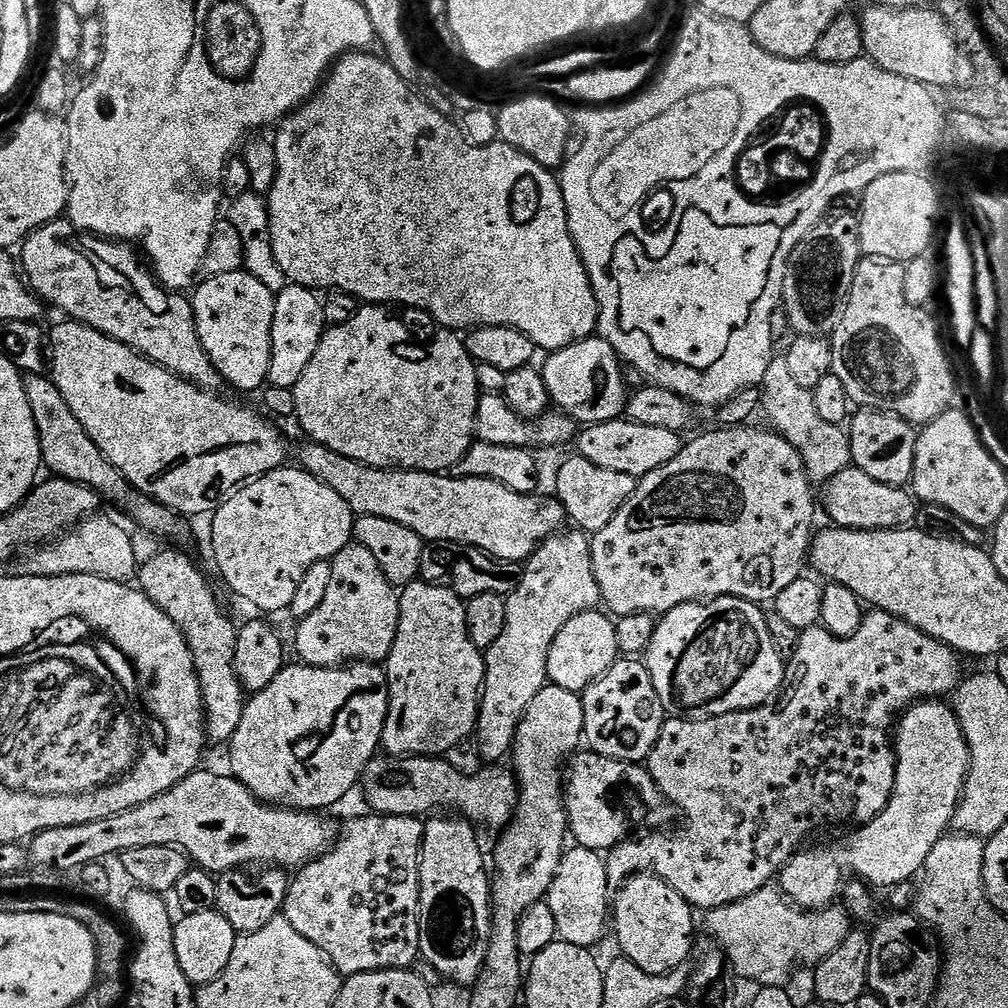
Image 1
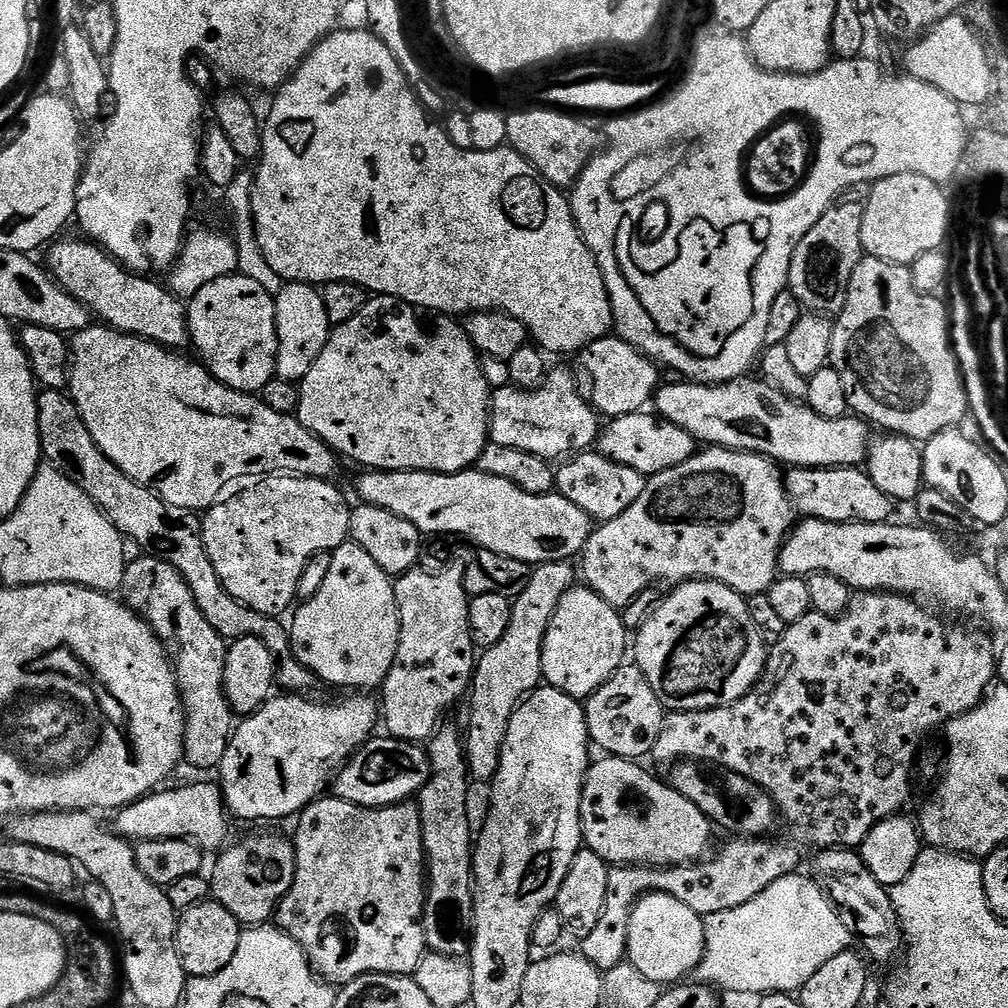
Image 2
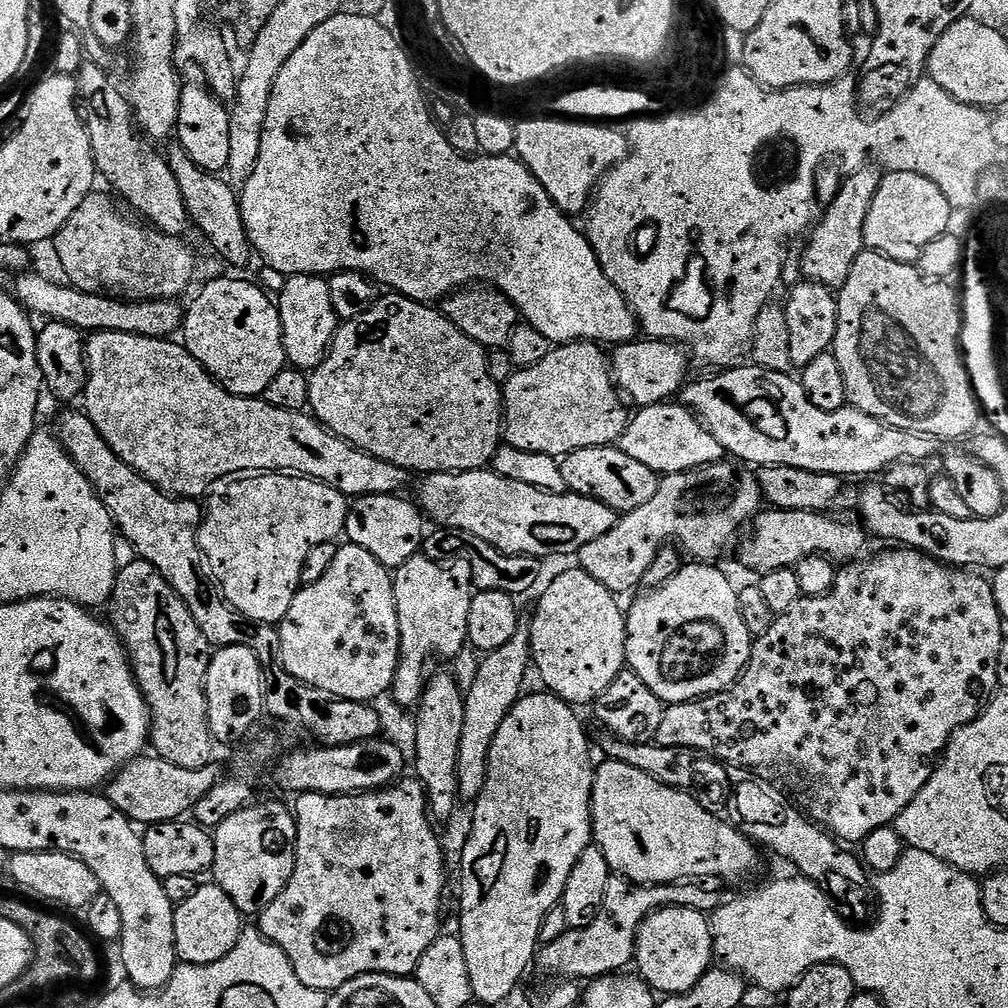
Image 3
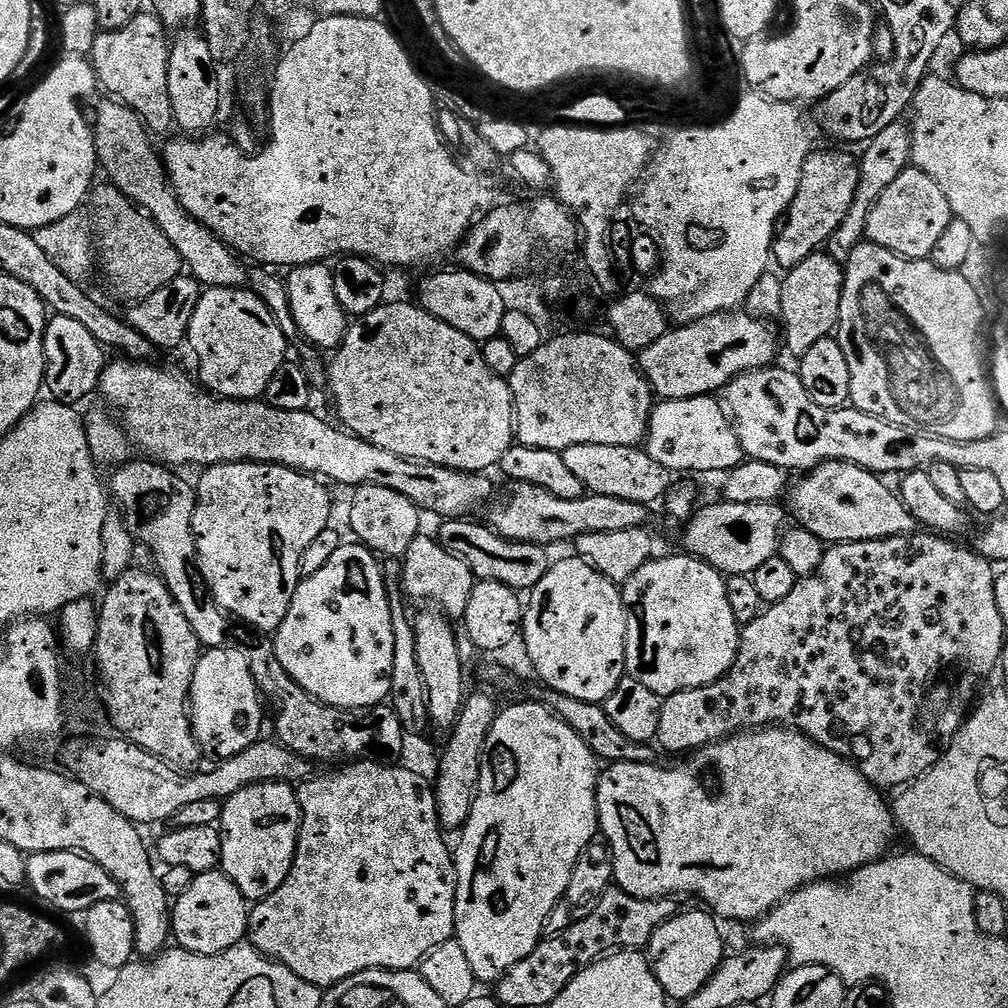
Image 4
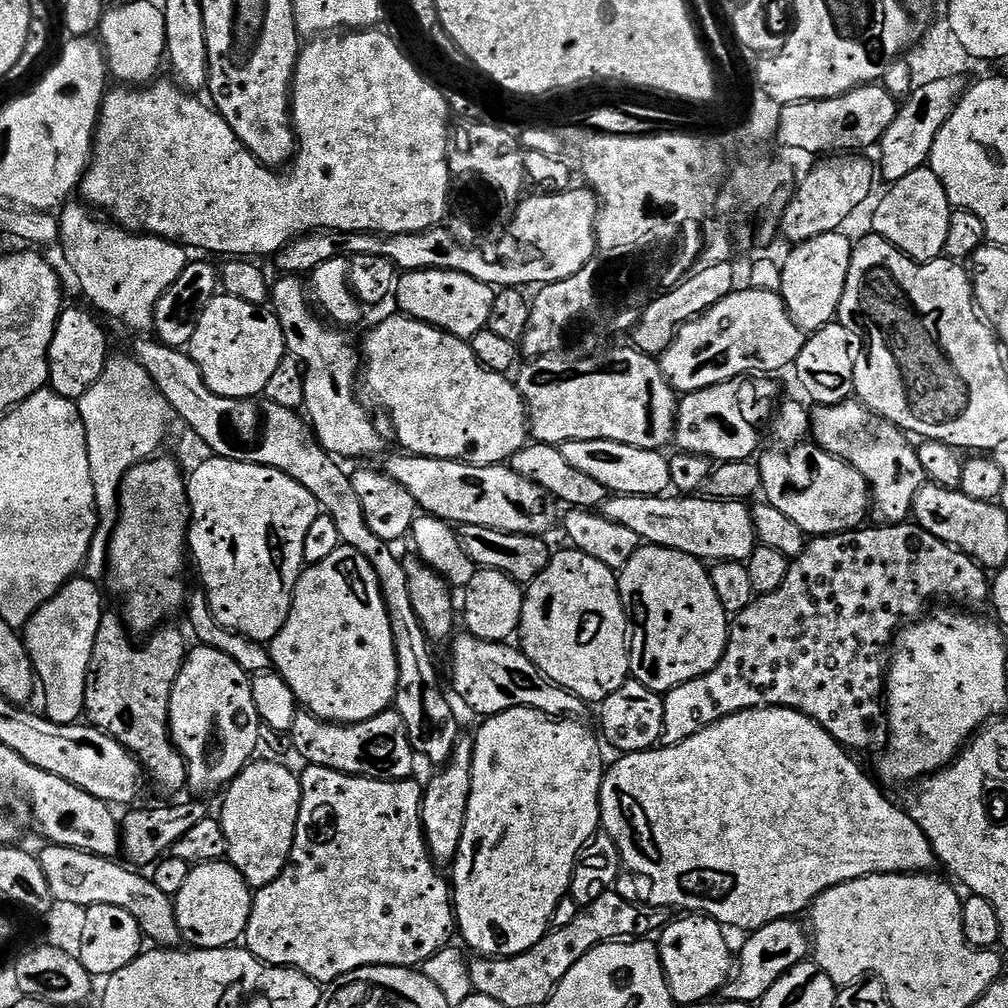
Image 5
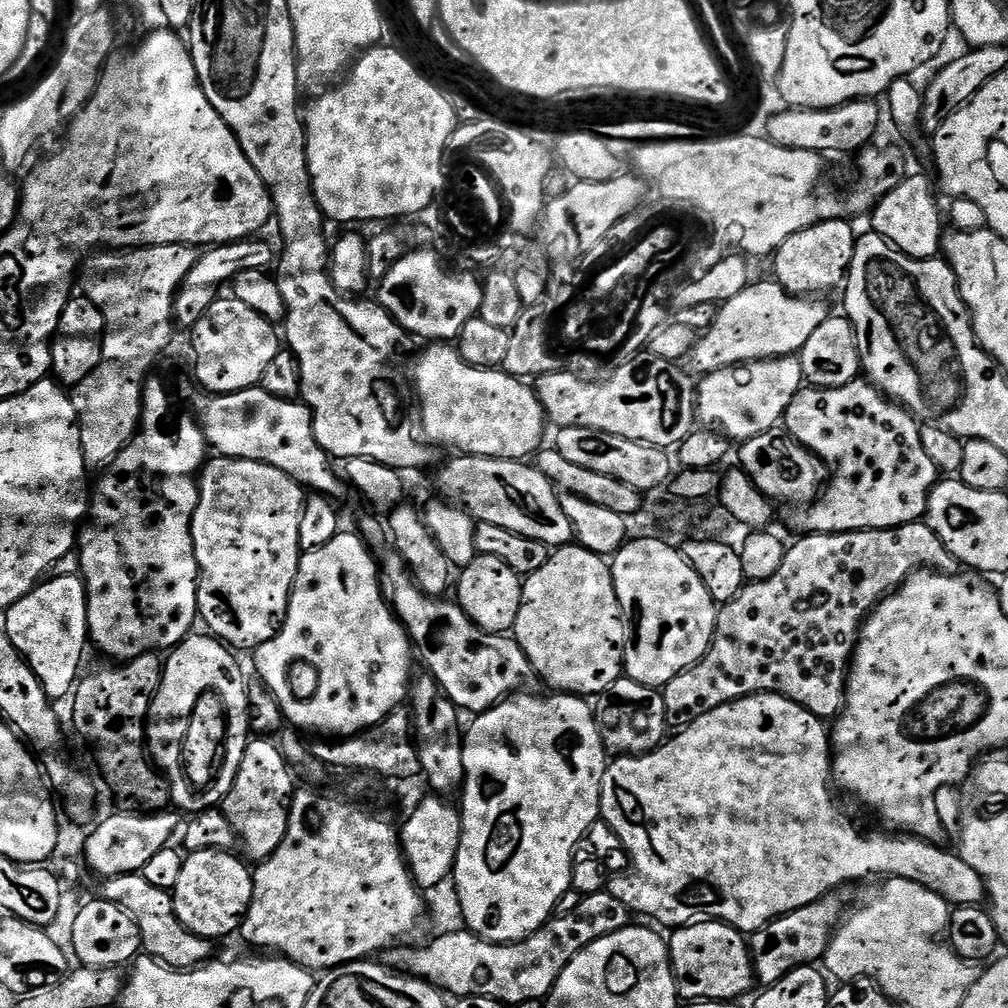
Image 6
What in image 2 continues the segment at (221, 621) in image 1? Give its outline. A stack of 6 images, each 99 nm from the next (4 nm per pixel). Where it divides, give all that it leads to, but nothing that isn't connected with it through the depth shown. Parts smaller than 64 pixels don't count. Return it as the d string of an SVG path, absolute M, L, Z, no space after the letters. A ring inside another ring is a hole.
M141 554L136 560L127 561L122 600L152 627L156 637L167 648L172 666L176 669L176 681L180 687L180 698L184 701L186 713L184 760L192 763L196 768L217 767L216 769L219 769L225 763L226 746L234 731L234 711L230 701L227 700L223 682L229 641L220 636L218 630L214 630L214 626L206 622L206 618L202 618L202 610L198 610L198 602L194 602L194 594L182 578L182 574L178 574L175 566L159 555Z

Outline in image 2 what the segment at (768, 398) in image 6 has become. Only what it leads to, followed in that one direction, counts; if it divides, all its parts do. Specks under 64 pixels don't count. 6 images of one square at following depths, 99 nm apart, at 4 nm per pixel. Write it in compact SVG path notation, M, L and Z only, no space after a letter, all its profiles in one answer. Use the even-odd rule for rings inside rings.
M642 411L609 419L598 437L598 450L606 458L622 462L622 466L630 466L641 472L645 478L651 478L657 472L670 470L695 456L698 441L689 432L682 430L682 426L674 426L647 411Z

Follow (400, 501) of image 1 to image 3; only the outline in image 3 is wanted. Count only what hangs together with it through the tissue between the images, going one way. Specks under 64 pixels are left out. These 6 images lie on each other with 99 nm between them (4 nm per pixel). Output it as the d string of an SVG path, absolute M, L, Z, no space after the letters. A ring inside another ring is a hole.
M477 470L475 472L434 472L423 477L420 484L419 507L433 525L451 529L452 532L468 532L477 540L494 546L506 555L516 556L572 556L575 557L594 538L610 534L614 530L618 513L610 510L594 498L578 496L575 492L550 494L526 482L498 475L494 470Z

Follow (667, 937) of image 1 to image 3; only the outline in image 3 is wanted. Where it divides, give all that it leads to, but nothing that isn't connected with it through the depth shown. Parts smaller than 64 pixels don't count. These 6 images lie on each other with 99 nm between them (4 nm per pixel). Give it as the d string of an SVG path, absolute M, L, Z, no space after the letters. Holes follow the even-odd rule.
M662 908L644 919L636 939L634 968L653 992L664 996L689 992L713 964L712 925L705 913L693 908Z

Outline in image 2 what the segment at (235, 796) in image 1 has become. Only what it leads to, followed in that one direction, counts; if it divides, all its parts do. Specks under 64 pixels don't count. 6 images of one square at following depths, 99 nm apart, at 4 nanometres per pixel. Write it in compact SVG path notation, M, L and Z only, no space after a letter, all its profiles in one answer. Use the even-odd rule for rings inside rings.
M215 783L188 784L185 788L172 788L169 792L164 791L157 790L119 809L115 813L116 835L132 842L165 840L166 838L195 840L205 850L216 847L219 849L229 839L227 836L230 813L224 807L224 793Z

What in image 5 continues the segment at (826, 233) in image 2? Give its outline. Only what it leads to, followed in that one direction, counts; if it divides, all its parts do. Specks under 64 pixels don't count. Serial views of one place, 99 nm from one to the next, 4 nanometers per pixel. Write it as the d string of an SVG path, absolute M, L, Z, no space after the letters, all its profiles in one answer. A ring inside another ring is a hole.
M965 77L947 78L912 90L901 103L894 122L887 128L878 145L878 172L881 177L888 179L889 185L897 184L902 178L906 178L906 174L914 174L914 170L925 167L931 161L934 138L949 120L967 88Z

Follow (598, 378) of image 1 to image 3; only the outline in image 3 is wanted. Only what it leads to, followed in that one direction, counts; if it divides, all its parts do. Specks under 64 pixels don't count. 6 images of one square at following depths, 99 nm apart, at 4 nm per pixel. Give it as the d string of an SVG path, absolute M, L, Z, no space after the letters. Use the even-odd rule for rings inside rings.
M637 338L631 344L615 345L613 352L616 353L611 353L610 363L616 387L631 403L632 400L636 403L637 409L671 401L686 383L684 375L688 372L689 357L678 344L667 340Z

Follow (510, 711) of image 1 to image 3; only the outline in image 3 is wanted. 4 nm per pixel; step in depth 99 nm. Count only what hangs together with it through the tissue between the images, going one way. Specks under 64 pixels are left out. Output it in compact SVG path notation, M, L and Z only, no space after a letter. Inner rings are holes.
M522 626L498 650L487 653L472 680L472 685L467 685L464 705L466 706L466 719L462 725L462 742L458 745L458 790L460 800L475 802L482 794L482 786L488 781L488 759L490 746L494 746L494 734L506 722L506 714L519 702L524 688L524 675L530 672L532 658L532 645L530 632Z

